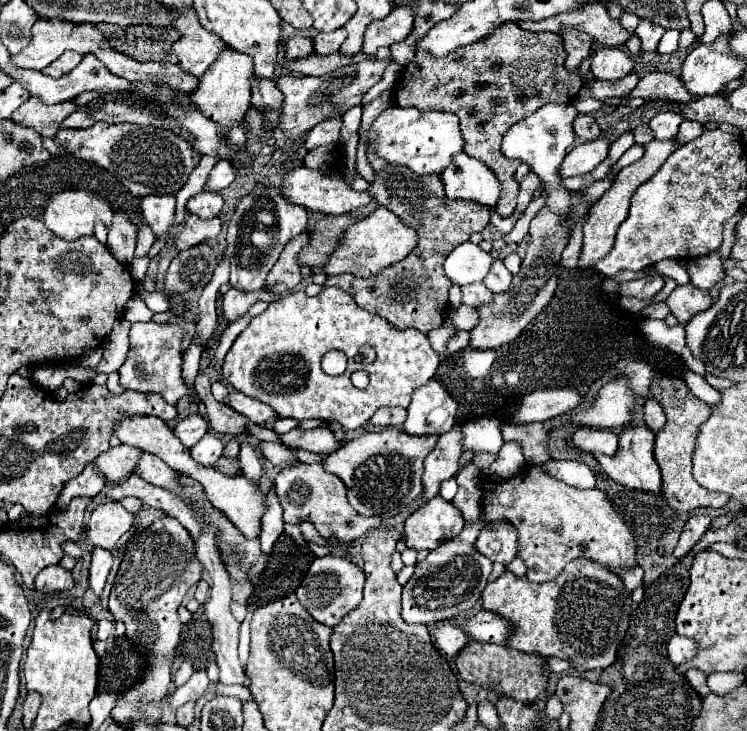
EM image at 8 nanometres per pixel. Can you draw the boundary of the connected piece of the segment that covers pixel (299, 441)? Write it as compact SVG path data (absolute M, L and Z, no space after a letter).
M296 428L296 430L290 430L288 434L282 434L280 438L284 444L320 454L324 460L340 448L340 442L334 438L334 434L328 428L314 428L314 430Z

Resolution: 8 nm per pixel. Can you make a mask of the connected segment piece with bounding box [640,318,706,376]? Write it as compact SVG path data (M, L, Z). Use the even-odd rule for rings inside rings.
M642 320L642 332L646 334L646 338L664 348L664 350L670 350L674 354L678 354L692 372L700 374L700 376L706 376L706 366L696 360L690 350L686 348L686 338L684 338L684 326L682 324L676 324L676 326L668 326L664 320Z

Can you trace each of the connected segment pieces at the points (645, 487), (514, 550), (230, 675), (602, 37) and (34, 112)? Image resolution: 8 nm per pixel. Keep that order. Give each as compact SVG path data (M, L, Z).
M626 426L626 430L622 430L618 434L620 438L620 450L614 458L606 458L602 454L596 454L596 460L600 462L602 470L618 484L632 488L632 490L642 490L642 492L660 492L662 488L662 472L652 456L652 448L654 448L654 432L648 428L638 428L638 426Z
M504 520L488 522L476 540L476 550L492 562L510 564L518 554L518 530Z
M206 526L202 530L200 540L196 542L196 556L202 562L206 574L210 576L210 598L204 606L204 618L206 622L212 626L212 652L216 654L216 664L220 668L220 678L218 682L222 684L246 684L246 674L244 668L240 664L238 658L238 632L240 632L240 622L236 622L236 618L230 614L230 592L232 592L232 584L230 578L222 566L222 560L218 560L218 548L216 548L216 540L214 540L214 526Z
M594 2L594 6L582 6L582 10L558 14L558 18L546 18L542 22L522 22L520 26L532 32L560 32L562 26L572 26L580 32L590 34L596 42L614 48L626 44L632 38L632 32L624 30L620 20L614 20L602 2Z
M32 96L26 104L22 104L14 114L10 116L14 122L32 126L40 136L50 136L54 138L56 132L60 130L60 124L66 116L70 116L76 110L76 102L58 102L58 104L44 104L42 98Z

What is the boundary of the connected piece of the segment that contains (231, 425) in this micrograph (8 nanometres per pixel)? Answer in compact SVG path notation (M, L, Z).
M198 374L194 386L196 386L196 392L198 392L202 404L206 406L206 418L208 418L208 424L210 424L210 428L214 432L232 434L236 438L248 434L248 430L246 430L246 422L248 420L242 418L242 414L238 414L230 406L214 400L214 396L210 392L210 380L208 380L208 376Z

